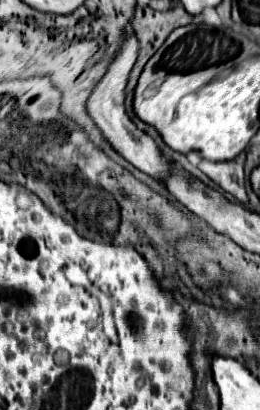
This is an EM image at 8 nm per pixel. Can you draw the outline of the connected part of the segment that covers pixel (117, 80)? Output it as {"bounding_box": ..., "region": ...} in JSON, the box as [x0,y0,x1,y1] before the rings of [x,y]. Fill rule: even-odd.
{"bounding_box":[88,33,170,181],"region":[[[128,33],[126,35],[126,43],[124,43],[124,49],[120,51],[118,59],[110,65],[108,73],[102,77],[102,81],[96,85],[96,89],[92,91],[90,99],[88,99],[88,113],[90,117],[96,121],[96,125],[100,127],[102,135],[112,143],[112,147],[122,155],[126,157],[134,167],[138,167],[140,171],[156,177],[158,181],[162,181],[162,177],[168,175],[168,169],[170,169],[170,161],[162,155],[162,151],[158,149],[158,145],[154,143],[154,139],[150,135],[146,135],[144,131],[140,131],[132,121],[130,117],[126,115],[126,109],[124,109],[124,97],[126,97],[126,83],[128,83],[128,75],[130,75],[130,69],[134,67],[136,63],[136,51],[138,51],[138,39],[134,33]]]}

